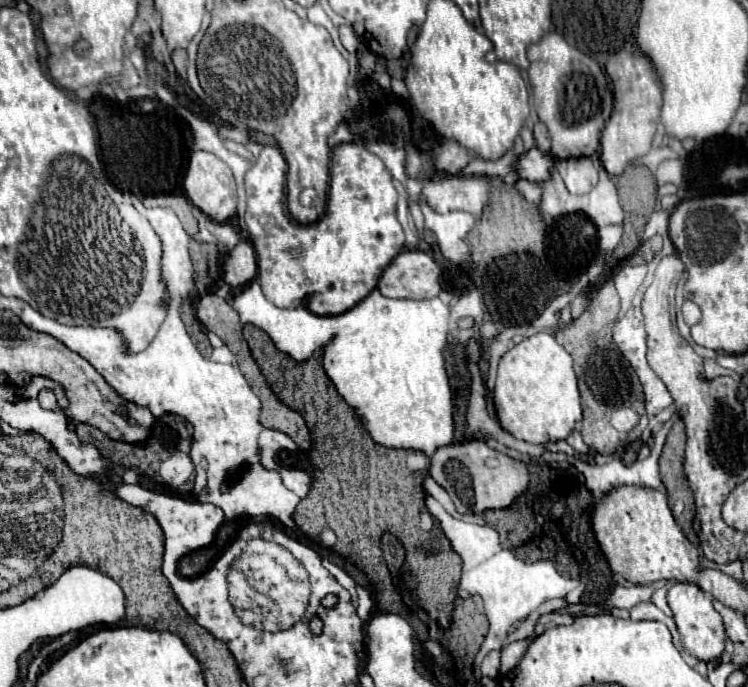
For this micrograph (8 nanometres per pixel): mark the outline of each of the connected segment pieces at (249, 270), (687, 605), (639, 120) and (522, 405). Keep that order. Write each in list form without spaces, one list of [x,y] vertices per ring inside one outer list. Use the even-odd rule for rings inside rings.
[[[238,243],[228,251],[226,259],[226,283],[232,287],[246,285],[256,277],[256,255],[250,243]]]
[[[674,583],[672,589],[668,591],[668,605],[674,613],[674,621],[678,625],[680,631],[680,639],[684,649],[698,657],[700,661],[716,661],[722,653],[724,653],[724,641],[726,641],[726,633],[724,633],[724,623],[720,613],[714,609],[712,599],[694,583]]]
[[[620,51],[606,61],[606,73],[614,85],[614,113],[602,131],[600,159],[610,175],[620,175],[630,161],[640,159],[650,151],[662,109],[662,89],[656,69],[646,55]]]
[[[546,331],[536,333],[528,339],[522,339],[502,355],[494,387],[494,407],[500,425],[514,437],[528,443],[566,439],[576,423],[582,421],[572,357],[554,339],[554,335]]]

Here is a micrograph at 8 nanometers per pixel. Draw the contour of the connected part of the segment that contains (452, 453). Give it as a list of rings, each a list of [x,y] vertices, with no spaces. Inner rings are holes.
[[[482,439],[438,447],[430,459],[428,471],[450,493],[460,513],[482,513],[486,509],[510,507],[528,485],[528,465],[488,447]]]

